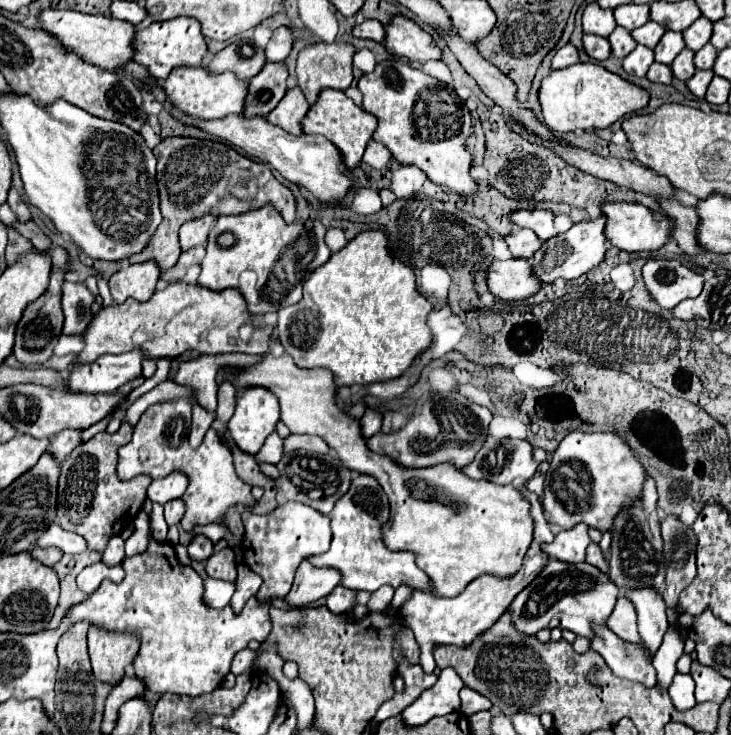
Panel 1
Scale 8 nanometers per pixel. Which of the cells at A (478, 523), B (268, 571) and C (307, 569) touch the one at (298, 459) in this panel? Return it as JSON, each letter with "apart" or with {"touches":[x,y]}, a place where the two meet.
{"A":{"touches":[340,462]},"B":{"touches":[307,506]},"C":"apart"}

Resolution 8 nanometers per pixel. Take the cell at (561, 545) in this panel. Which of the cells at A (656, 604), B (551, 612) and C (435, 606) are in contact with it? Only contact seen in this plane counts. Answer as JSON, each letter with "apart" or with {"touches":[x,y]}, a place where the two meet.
{"A":"apart","B":{"touches":[566,561]},"C":{"touches":[542,549]}}

